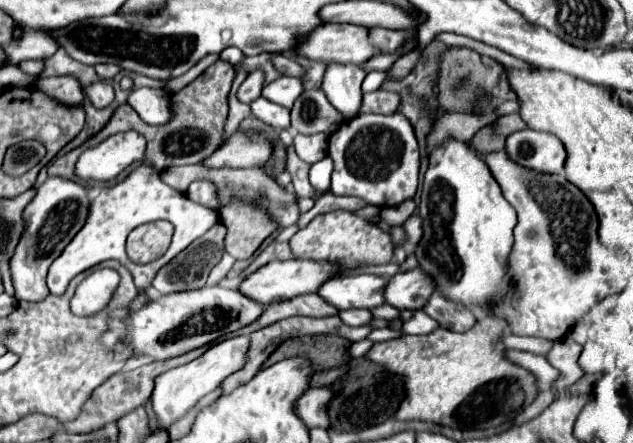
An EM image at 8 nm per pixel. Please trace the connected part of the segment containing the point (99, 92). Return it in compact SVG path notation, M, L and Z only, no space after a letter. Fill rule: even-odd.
M96 81L96 83L90 83L88 87L84 87L84 95L92 101L94 107L102 109L102 107L112 103L114 89L108 83L104 83L104 81Z

